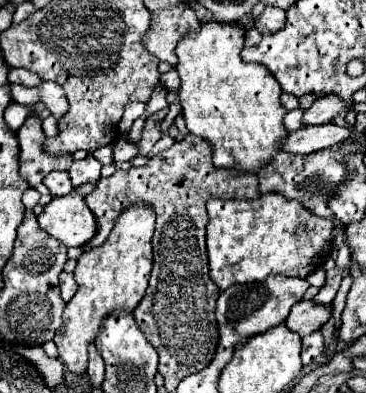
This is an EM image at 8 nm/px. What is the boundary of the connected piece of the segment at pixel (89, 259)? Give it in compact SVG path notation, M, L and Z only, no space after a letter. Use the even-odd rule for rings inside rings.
M145 205L129 207L119 215L109 239L103 245L89 249L79 257L77 267L73 271L75 281L79 283L79 291L67 303L63 311L63 325L53 339L59 349L61 363L71 373L77 375L87 373L89 365L87 351L89 345L95 341L97 331L101 329L105 317L117 311L133 313L139 301L143 299L149 273L153 267L153 251L151 251L153 229L155 229L155 213L149 207Z

